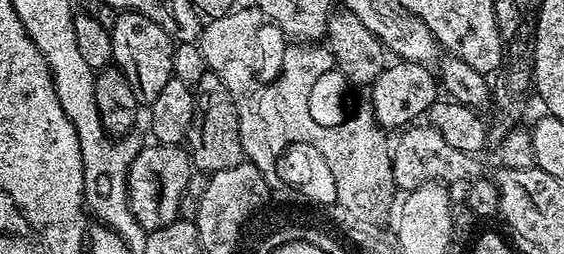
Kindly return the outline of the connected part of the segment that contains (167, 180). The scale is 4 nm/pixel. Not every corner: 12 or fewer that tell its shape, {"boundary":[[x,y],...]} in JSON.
{"boundary":[[143,145],[130,165],[132,216],[146,231],[179,221],[191,173],[182,146]]}

